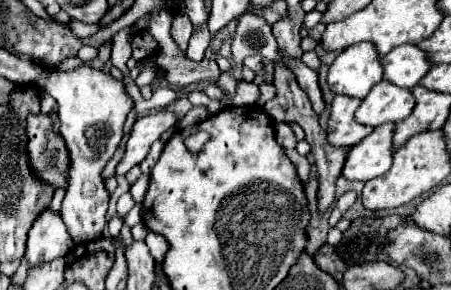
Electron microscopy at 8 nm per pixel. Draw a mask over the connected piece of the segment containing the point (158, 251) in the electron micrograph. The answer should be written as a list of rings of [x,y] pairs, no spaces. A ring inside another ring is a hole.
[[[148,232],[148,236],[146,236],[146,244],[148,244],[150,254],[154,256],[154,260],[156,260],[158,264],[162,264],[164,254],[166,254],[166,250],[168,250],[168,242],[166,242],[166,240],[164,240],[160,234]]]

